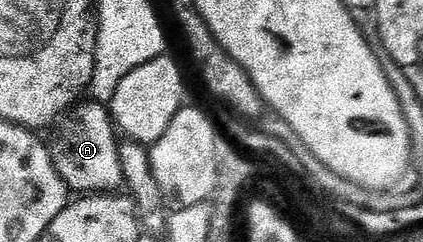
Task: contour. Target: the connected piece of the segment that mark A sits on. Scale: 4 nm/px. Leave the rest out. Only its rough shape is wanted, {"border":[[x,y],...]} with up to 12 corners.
{"border":[[78,103],[56,125],[53,165],[74,193],[123,184],[110,109]]}

